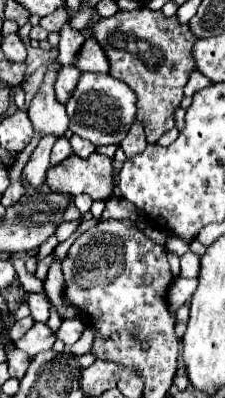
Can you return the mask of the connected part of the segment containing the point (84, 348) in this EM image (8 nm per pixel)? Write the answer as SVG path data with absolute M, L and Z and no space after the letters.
M85 329L83 335L81 335L81 339L75 345L69 347L69 353L75 355L75 357L81 357L81 355L89 353L89 349L91 349L91 337L93 337L93 333L89 329Z

